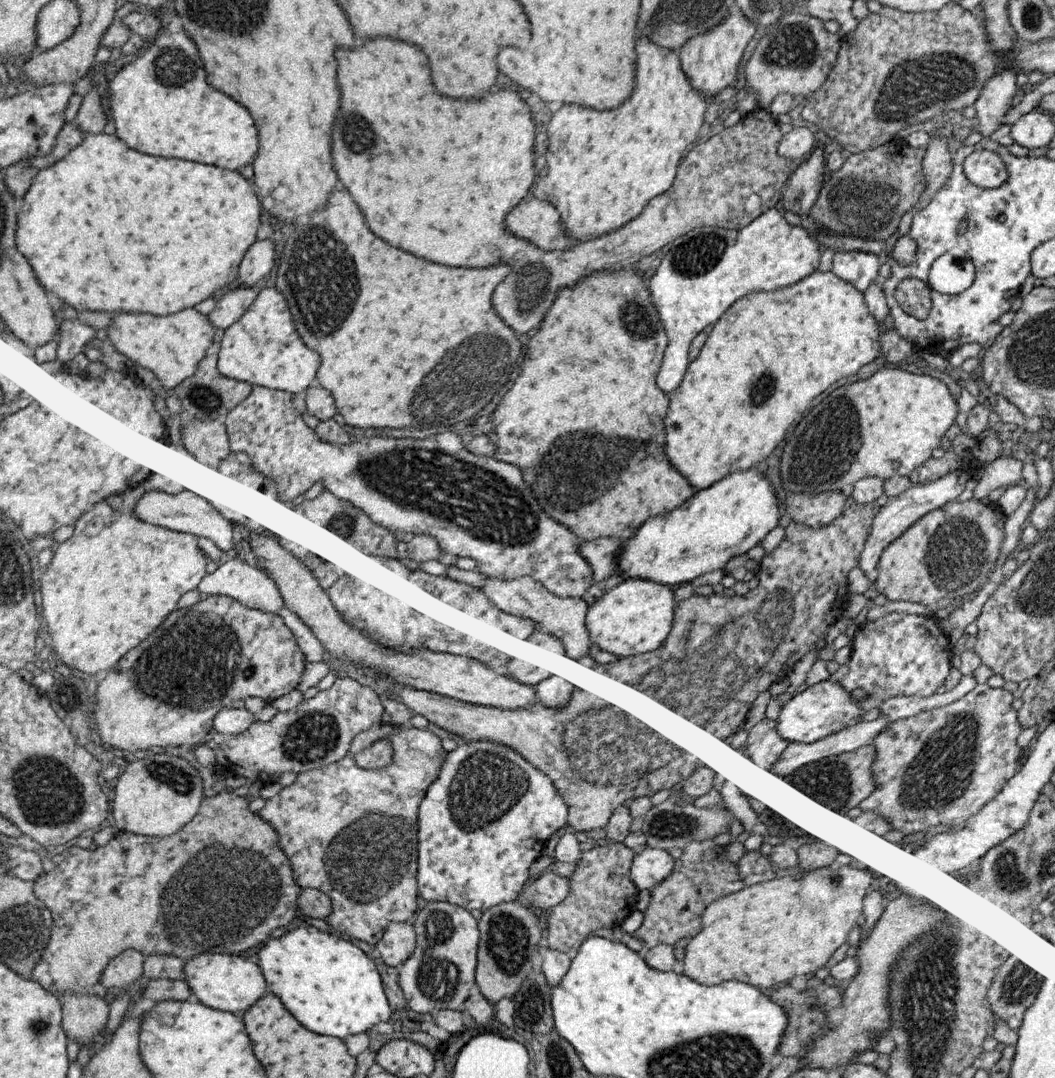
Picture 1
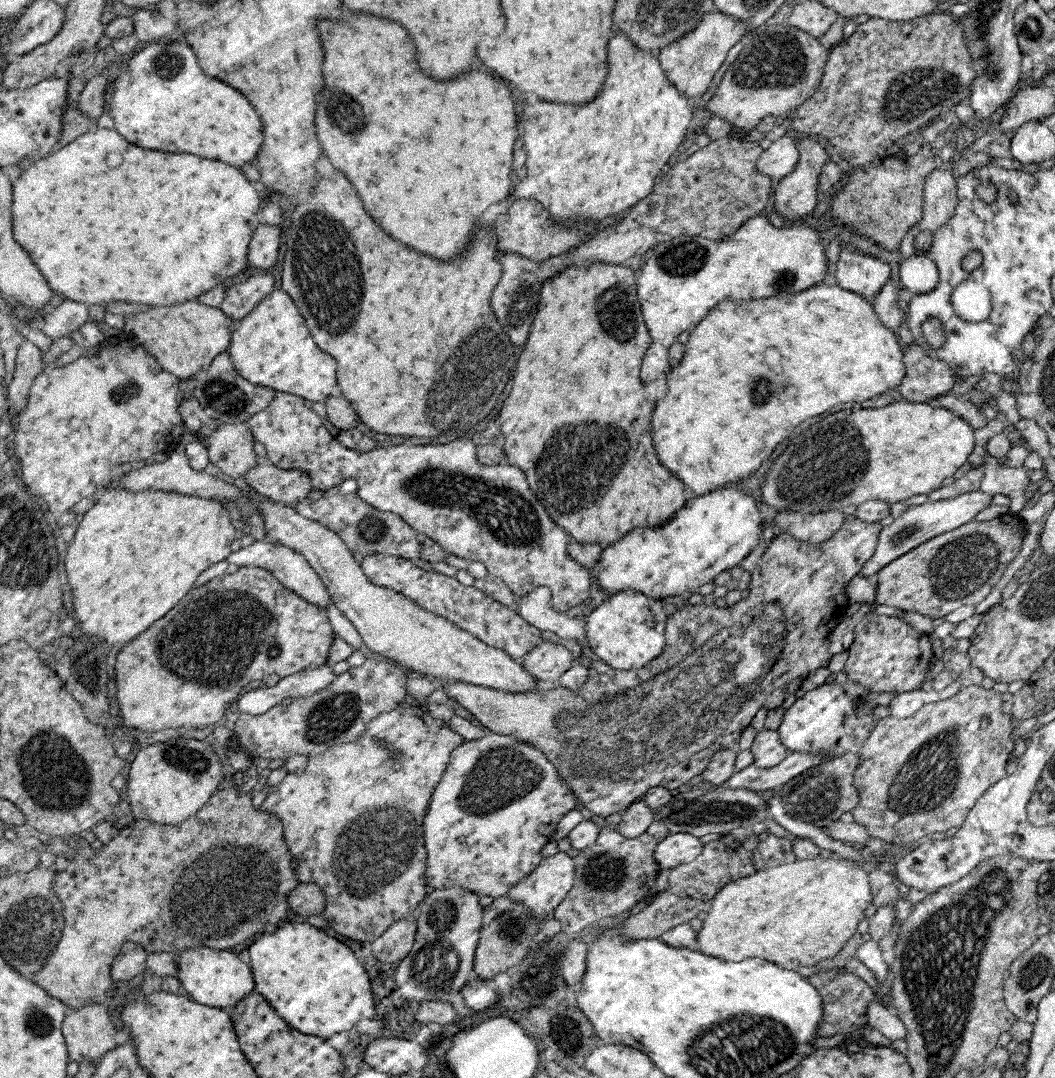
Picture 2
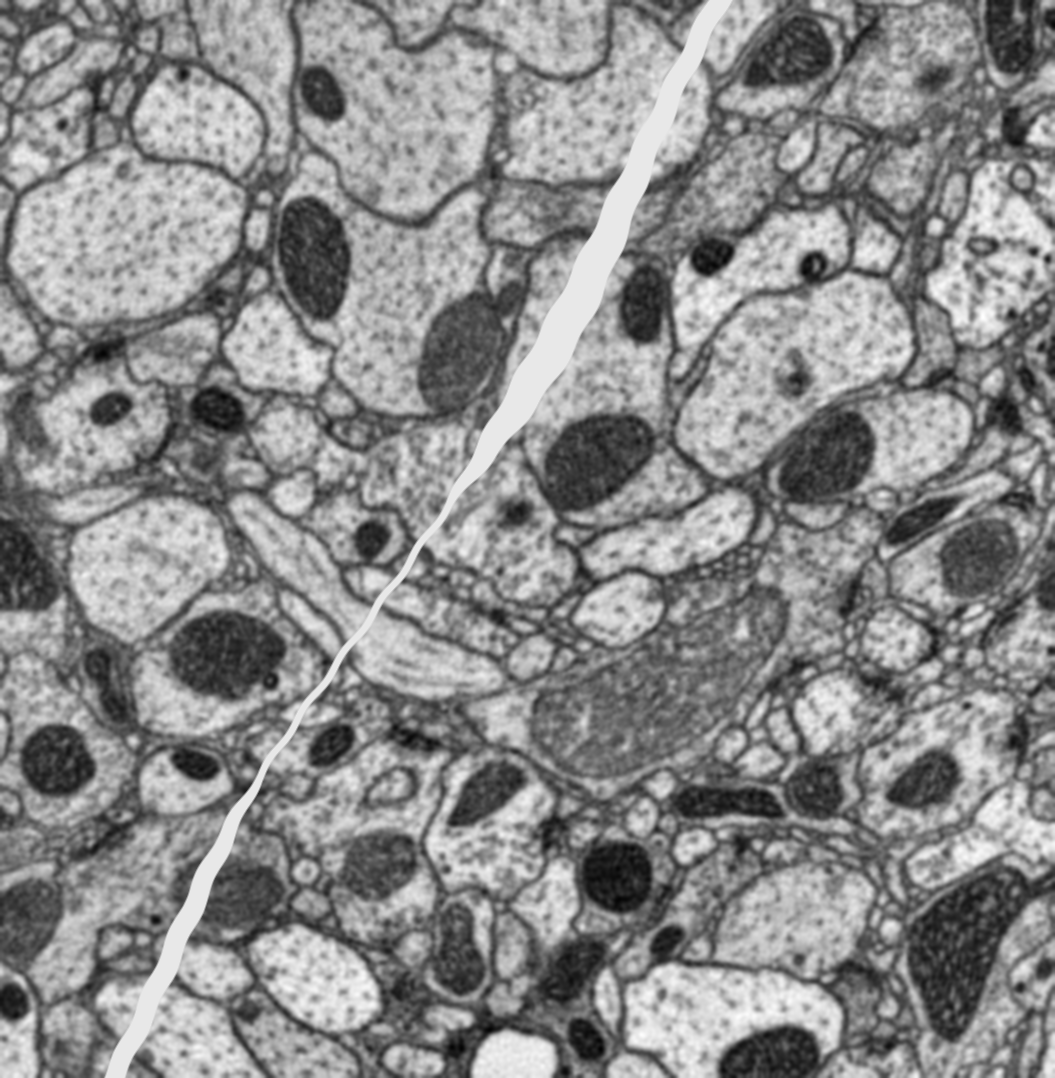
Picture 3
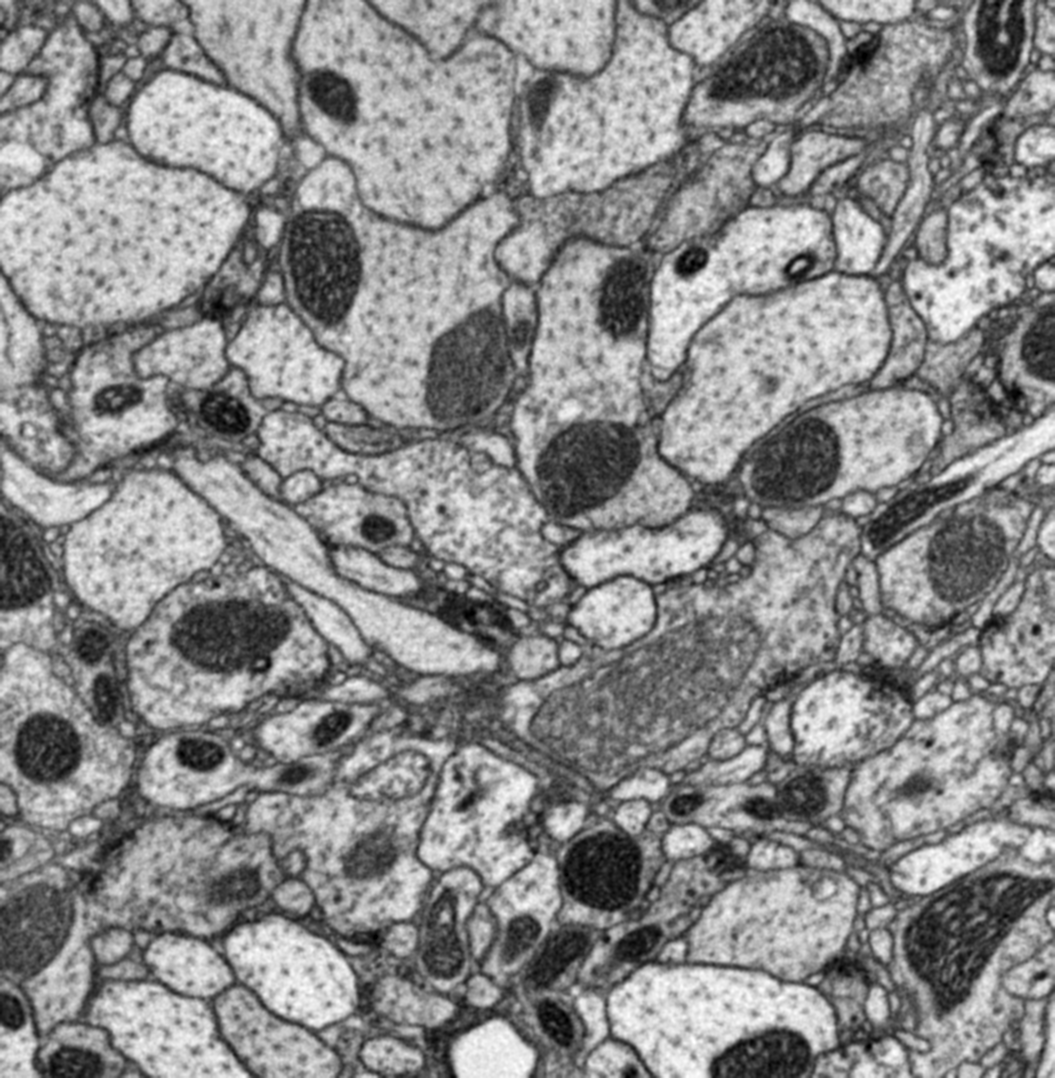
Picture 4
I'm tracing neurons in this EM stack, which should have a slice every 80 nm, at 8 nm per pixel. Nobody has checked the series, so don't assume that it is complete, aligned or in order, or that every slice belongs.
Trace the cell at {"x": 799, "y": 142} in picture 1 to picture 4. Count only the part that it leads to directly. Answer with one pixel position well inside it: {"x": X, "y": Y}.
{"x": 774, "y": 164}

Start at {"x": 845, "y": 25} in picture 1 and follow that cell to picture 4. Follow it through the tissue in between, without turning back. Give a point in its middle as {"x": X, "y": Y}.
{"x": 810, "y": 15}

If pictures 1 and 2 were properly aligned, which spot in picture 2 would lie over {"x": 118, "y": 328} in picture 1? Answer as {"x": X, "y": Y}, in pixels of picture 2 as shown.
{"x": 123, "y": 314}

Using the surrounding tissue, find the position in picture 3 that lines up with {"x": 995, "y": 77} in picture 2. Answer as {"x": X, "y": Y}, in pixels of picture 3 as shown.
{"x": 1016, "y": 62}

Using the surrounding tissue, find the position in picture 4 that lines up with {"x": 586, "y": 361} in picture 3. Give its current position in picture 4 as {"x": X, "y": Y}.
{"x": 568, "y": 371}

